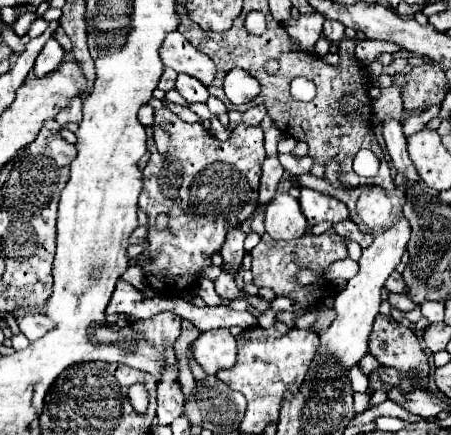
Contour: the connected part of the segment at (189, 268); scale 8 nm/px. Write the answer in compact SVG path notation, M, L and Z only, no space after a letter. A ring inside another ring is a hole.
M167 107L157 109L157 111L155 111L155 119L157 119L157 125L159 125L159 127L167 127L171 145L169 145L167 155L161 157L159 151L155 149L153 129L147 127L147 149L149 149L149 155L151 155L151 157L149 157L149 161L147 161L147 165L145 165L145 171L143 171L143 191L141 191L141 195L139 195L139 207L149 215L149 239L147 239L147 245L149 245L149 247L147 247L145 253L141 253L141 255L137 257L137 265L143 267L143 273L145 273L145 277L147 277L149 287L153 287L155 291L159 291L161 295L179 295L179 293L187 291L189 287L193 287L193 283L195 283L195 279L199 279L199 271L201 271L203 267L211 265L211 259L209 259L205 253L217 253L217 251L221 249L223 237L227 235L227 229L233 229L235 225L241 225L245 219L251 219L253 211L257 209L257 189L259 189L259 179L261 179L261 165L263 165L263 161L265 161L267 155L265 155L265 147L263 147L263 131L261 131L261 127L245 127L245 125L239 125L239 127L235 127L233 135L231 135L227 141L217 141L209 131L203 129L201 123L185 123L185 121L181 121L173 111L169 111ZM159 213L169 215L169 227L163 229L163 231L157 231L157 229L155 229L155 217L157 217ZM171 229L175 229L177 235L171 235ZM147 255L151 257L151 261L145 261Z

